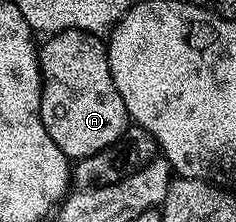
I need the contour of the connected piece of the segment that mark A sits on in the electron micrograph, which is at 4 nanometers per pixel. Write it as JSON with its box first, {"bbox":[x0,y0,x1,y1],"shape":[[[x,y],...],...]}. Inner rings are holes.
{"bbox":[38,30,128,159],"shape":[[[62,30],[58,34],[49,35],[41,43],[38,52],[38,64],[42,72],[42,99],[38,115],[42,117],[48,136],[64,152],[67,159],[87,158],[121,138],[128,125],[128,115],[124,108],[124,100],[120,100],[120,92],[116,92],[116,84],[110,71],[110,51],[107,43],[97,34],[89,34],[83,30]]]}

